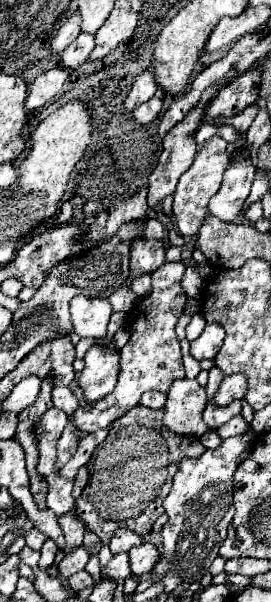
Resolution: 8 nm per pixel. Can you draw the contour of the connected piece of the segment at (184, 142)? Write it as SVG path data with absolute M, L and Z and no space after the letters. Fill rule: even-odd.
M209 88L207 92L203 92L203 102L199 102L189 116L185 116L185 120L181 120L165 138L163 138L163 154L159 158L159 164L157 168L153 170L153 174L149 176L149 194L147 194L147 206L149 208L155 208L165 196L169 196L171 192L175 192L175 186L177 186L177 180L179 176L191 166L193 158L195 158L195 134L197 134L197 128L201 126L199 120L203 116L203 108L209 104L209 100L215 96L215 92L219 92L219 88Z

